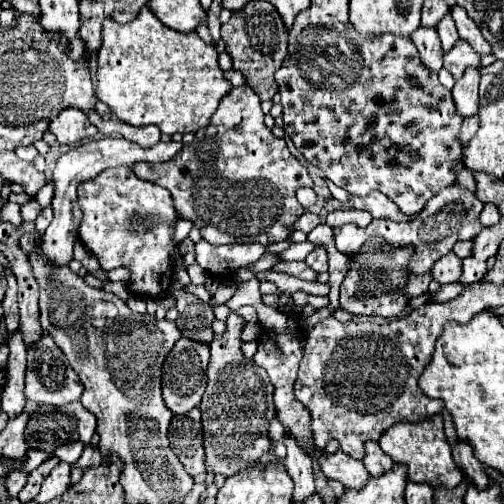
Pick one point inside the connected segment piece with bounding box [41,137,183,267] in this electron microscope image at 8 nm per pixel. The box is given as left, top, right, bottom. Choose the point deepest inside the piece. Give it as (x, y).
(87, 160)

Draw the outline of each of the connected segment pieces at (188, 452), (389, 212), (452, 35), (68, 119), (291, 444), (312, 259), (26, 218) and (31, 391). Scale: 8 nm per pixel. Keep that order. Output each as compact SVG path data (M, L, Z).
M195 407L185 415L175 415L169 425L169 447L185 465L191 477L205 473L205 451L201 431L201 411Z
M371 191L365 197L349 197L347 203L341 203L341 207L345 207L345 205L347 205L347 209L365 209L377 219L379 217L391 219L391 221L411 221L413 219L413 217L407 217L405 213L401 213L399 207L379 191Z
M449 13L439 21L437 25L437 31L439 31L439 37L441 37L441 45L443 45L443 51L449 51L455 41L459 39L459 33L457 33L457 27L453 25L453 17L449 17Z
M63 109L51 123L49 131L57 137L63 145L75 145L87 137L93 137L97 133L97 127L89 123L85 113L81 109Z
M287 437L287 457L283 459L289 477L293 479L293 501L301 503L307 501L315 493L315 483L313 483L313 467L309 455L295 443L295 439Z
M315 247L315 249L307 255L305 263L307 263L315 273L325 273L325 271L328 270L327 251L325 251L323 247Z
M33 199L33 201L29 201L29 203L25 203L25 205L21 207L21 217L23 217L23 223L33 223L33 221L37 219L39 211L41 211L41 207L39 207L39 203L37 203L35 199Z
M43 333L41 339L27 349L25 397L33 403L59 407L59 405L65 405L71 401L79 401L81 393L83 393L83 389L81 389L81 381L79 381L77 373L69 367L65 355L61 353L61 349L53 341L53 337L49 337L49 333Z

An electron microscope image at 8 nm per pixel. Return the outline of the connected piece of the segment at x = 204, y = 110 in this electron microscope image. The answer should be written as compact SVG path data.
M147 5L133 21L125 25L107 17L101 37L103 45L97 55L95 97L109 105L111 111L129 125L157 125L161 133L167 135L197 131L209 123L209 117L215 113L221 97L231 89L217 63L215 45L205 43L197 33L177 33L175 29L161 25Z

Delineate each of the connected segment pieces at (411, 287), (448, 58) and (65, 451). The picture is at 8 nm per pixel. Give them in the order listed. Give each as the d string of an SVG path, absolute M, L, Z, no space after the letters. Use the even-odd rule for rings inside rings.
M427 273L427 275L411 275L409 283L405 287L405 295L407 297L417 297L417 295L427 293L427 287L429 287L431 279L433 279L431 273Z
M459 39L457 45L443 55L443 67L459 79L467 67L481 67L481 57L479 53L473 53L473 47L467 41Z
M73 441L69 445L61 445L55 455L61 459L61 461L67 461L67 463L75 463L79 457L81 457L81 451L83 451L85 445L81 445L81 441Z

